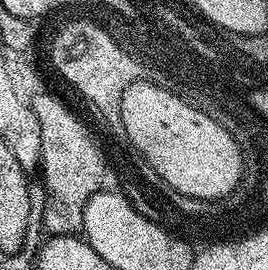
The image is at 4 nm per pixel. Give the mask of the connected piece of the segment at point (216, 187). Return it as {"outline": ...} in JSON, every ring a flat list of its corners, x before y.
{"outline":[[139,89,127,97,127,135,131,143,165,180,170,190,175,194,182,193,185,199,192,199,198,203,215,203,220,199,228,198,242,182,243,160,242,146,238,138,232,137,223,125,217,129,217,124,209,121,209,117,201,117,201,113,193,113,193,109,185,109,177,97,169,97,169,93,161,93,161,89]]}

